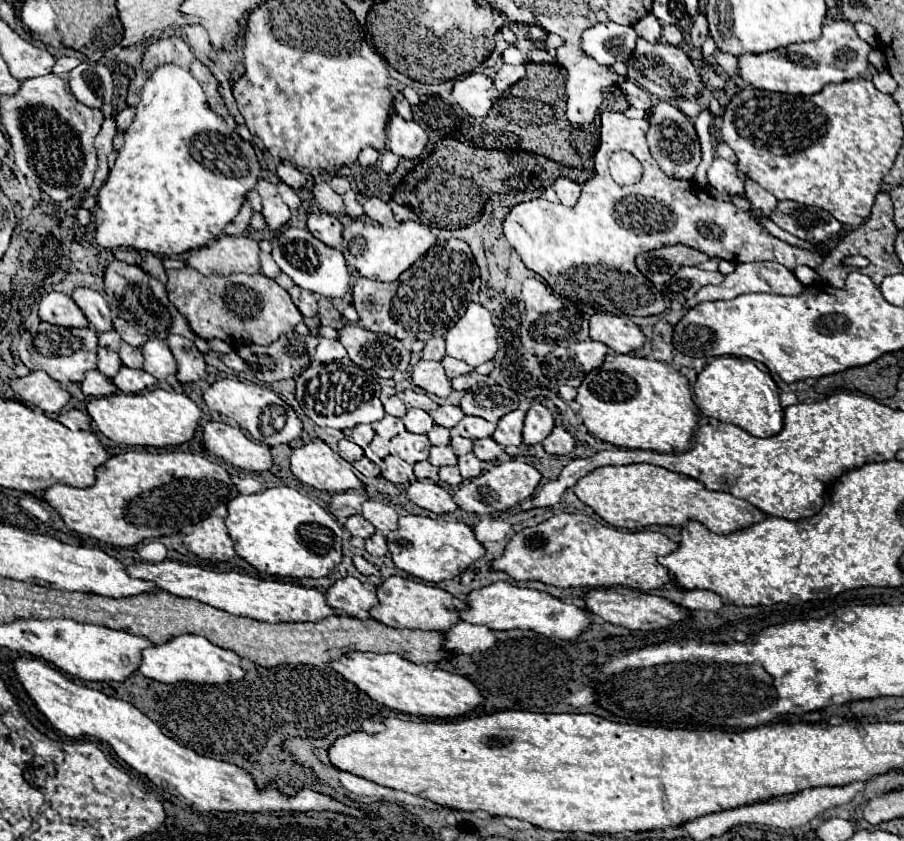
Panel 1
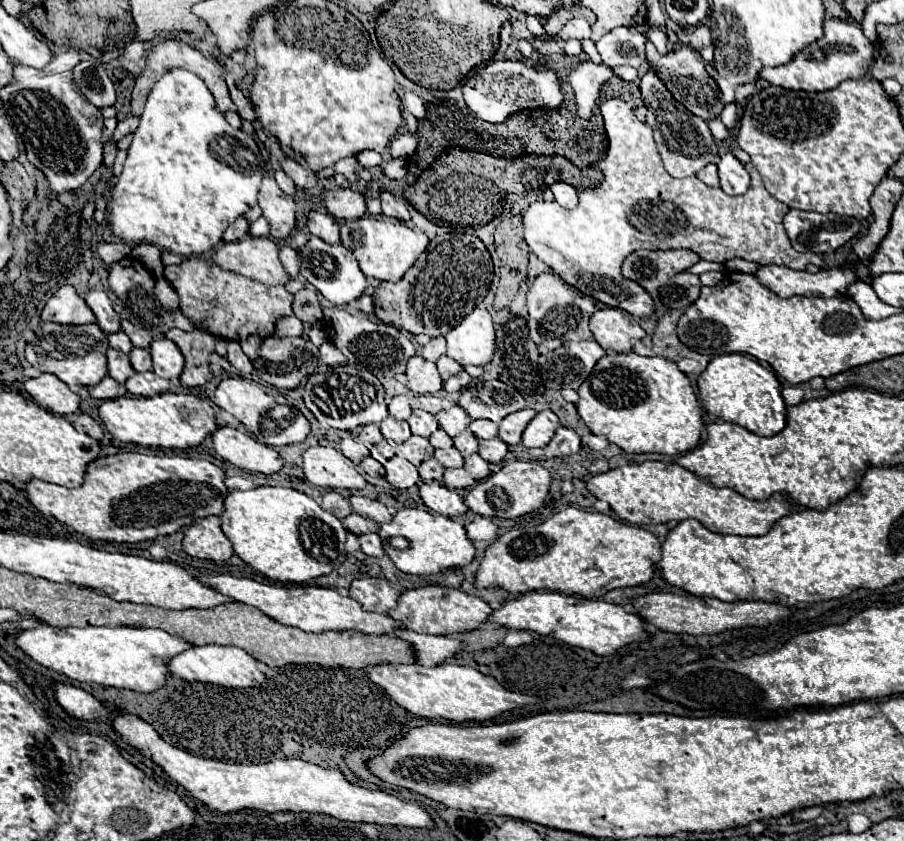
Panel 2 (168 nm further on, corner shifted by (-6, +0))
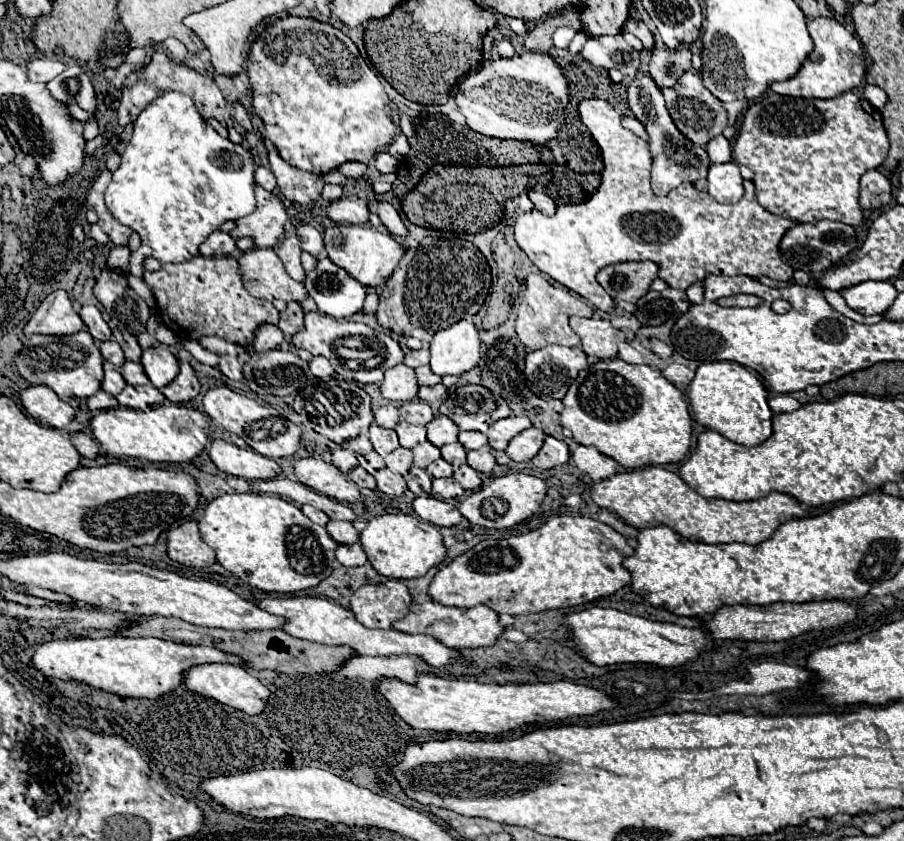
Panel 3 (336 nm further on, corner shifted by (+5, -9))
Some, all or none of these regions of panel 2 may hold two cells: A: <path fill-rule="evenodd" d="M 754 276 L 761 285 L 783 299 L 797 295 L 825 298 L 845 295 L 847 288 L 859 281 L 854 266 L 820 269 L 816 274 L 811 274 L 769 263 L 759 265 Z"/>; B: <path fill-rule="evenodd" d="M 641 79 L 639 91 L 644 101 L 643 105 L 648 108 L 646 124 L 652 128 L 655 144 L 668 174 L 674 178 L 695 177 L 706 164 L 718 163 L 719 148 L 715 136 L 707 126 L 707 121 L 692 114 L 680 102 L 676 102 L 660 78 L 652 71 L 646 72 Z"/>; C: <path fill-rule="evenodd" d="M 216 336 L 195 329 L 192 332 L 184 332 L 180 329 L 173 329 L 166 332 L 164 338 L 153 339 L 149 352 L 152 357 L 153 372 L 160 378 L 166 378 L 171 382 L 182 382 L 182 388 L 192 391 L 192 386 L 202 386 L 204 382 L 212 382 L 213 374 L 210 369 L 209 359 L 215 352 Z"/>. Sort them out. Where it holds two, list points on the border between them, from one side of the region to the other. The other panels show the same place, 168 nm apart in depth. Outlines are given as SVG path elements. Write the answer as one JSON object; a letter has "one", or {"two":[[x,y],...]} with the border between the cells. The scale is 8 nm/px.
{"A":"one","B":"one","C":{"two":[[164,337],[167,337],[177,347],[184,360],[183,368],[177,381]]}}

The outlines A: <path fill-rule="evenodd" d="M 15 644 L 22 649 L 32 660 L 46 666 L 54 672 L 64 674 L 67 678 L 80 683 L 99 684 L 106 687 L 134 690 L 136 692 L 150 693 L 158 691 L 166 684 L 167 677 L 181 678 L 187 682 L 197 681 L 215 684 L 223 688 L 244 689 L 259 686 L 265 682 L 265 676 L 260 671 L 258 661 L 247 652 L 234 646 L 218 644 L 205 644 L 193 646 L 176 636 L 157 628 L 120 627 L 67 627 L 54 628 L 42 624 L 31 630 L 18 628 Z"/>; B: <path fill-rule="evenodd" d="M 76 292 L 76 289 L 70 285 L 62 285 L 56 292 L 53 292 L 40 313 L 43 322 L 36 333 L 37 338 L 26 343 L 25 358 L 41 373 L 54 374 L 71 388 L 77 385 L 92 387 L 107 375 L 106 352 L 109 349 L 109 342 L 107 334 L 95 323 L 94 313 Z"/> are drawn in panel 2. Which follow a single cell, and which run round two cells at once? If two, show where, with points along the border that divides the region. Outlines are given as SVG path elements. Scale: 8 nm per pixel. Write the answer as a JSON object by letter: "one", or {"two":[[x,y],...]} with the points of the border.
{"A":{"two":[[191,647],[176,653],[166,662],[169,674]]},"B":{"two":[[43,322],[52,321],[64,324],[94,323]]}}

